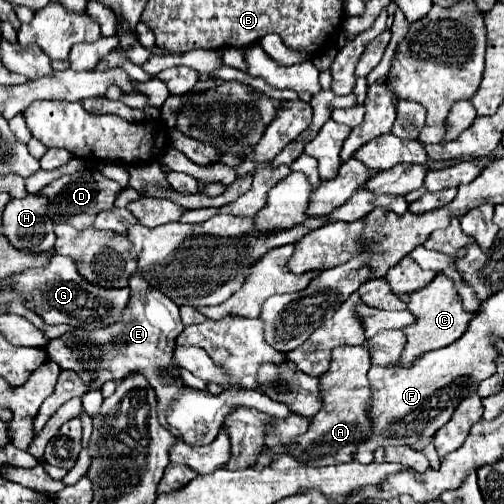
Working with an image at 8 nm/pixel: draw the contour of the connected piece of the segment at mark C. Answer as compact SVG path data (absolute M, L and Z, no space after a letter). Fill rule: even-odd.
M437 274L435 280L429 286L425 286L423 290L417 290L413 294L403 294L401 298L403 298L403 302L407 302L407 308L417 318L415 326L407 326L407 330L403 330L407 334L407 346L403 350L401 364L413 362L415 358L419 358L419 354L449 346L451 342L455 342L457 338L461 338L465 334L469 322L477 316L477 312L469 312L463 308L455 282L445 274Z

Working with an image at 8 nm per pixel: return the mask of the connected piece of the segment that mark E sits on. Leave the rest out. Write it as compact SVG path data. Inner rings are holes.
M133 274L129 280L131 288L131 302L119 322L99 330L83 330L77 328L75 332L67 332L61 338L55 338L47 344L47 354L53 362L57 362L63 370L79 372L81 380L95 380L94 386L83 396L83 408L89 416L99 414L99 406L103 401L101 388L107 381L122 382L127 374L139 372L143 374L149 384L155 388L159 398L159 420L167 430L171 430L177 438L191 446L203 446L217 438L219 430L227 414L237 408L255 408L259 412L267 412L275 418L289 418L293 412L277 400L271 400L267 394L259 390L225 390L221 394L193 390L183 384L177 368L171 364L175 338L185 328L179 316L179 306L167 298L161 290L151 286L141 274Z

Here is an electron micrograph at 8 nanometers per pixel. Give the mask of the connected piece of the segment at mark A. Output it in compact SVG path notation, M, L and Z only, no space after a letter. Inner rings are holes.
M367 344L359 346L339 346L335 350L331 368L319 378L323 390L323 410L311 418L307 434L299 436L299 452L291 452L307 466L331 466L341 462L351 462L355 458L357 446L373 436L371 424L371 386L367 372L371 368L371 348Z

